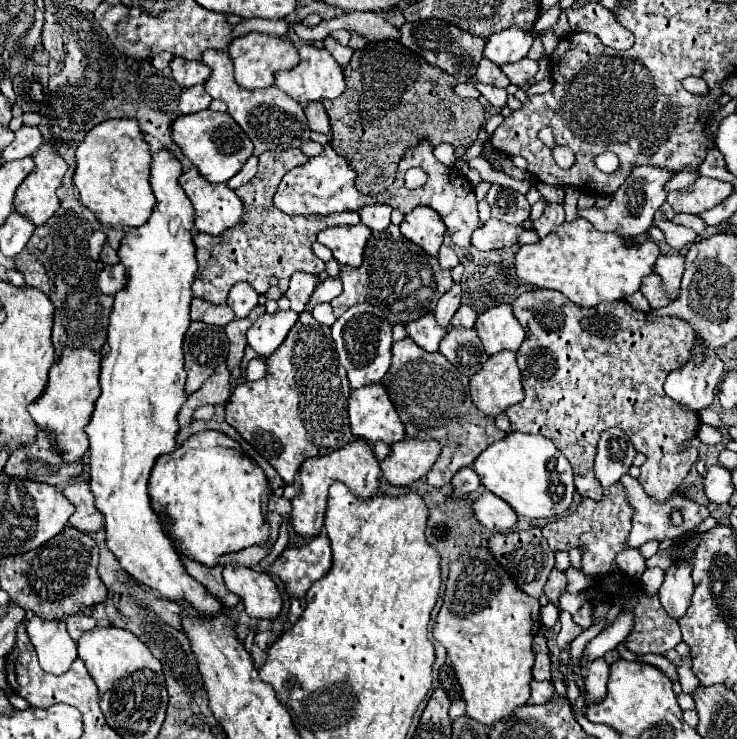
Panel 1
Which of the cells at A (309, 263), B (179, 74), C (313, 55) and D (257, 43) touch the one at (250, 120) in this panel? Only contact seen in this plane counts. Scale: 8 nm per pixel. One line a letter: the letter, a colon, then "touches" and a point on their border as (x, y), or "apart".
A: touches (278, 150)
B: touches (208, 67)
C: touches (288, 95)
D: touches (236, 80)

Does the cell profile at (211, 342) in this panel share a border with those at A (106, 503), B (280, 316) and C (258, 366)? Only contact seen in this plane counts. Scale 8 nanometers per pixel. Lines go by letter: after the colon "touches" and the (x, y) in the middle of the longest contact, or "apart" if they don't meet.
A: touches (183, 359)
B: apart
C: apart

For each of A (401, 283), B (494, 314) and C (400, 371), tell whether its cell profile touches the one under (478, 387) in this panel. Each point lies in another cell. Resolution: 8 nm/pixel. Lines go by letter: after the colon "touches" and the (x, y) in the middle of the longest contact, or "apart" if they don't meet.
A: apart
B: touches (503, 351)
C: touches (474, 404)

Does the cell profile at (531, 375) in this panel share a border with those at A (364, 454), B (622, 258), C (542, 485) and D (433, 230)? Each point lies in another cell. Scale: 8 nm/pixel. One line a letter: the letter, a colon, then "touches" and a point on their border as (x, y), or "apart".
A: apart
B: touches (575, 303)
C: touches (556, 447)
D: apart

